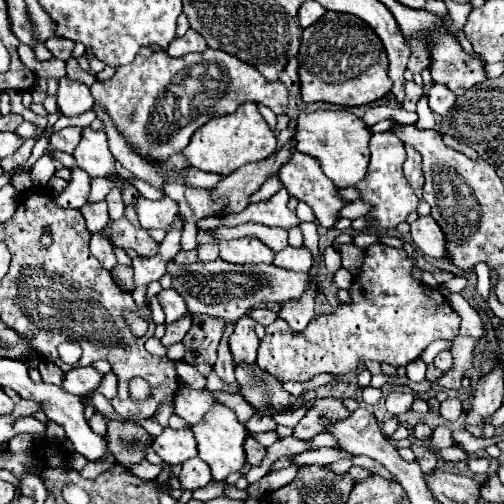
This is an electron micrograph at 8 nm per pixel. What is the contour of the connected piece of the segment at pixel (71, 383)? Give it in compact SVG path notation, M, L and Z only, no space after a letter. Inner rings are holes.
M73 367L63 377L63 391L73 395L85 395L89 391L95 391L101 383L101 373L97 373L93 367Z

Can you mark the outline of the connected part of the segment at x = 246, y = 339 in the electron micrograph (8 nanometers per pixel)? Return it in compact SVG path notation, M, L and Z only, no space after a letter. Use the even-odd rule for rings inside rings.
M243 317L235 323L235 333L229 339L229 347L233 353L235 365L255 365L257 359L257 347L259 339L253 331L257 323L251 323L251 319Z

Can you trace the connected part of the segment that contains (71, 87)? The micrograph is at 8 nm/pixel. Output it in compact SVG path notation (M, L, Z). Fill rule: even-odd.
M63 77L59 81L57 105L63 115L81 115L93 107L93 97L87 85Z

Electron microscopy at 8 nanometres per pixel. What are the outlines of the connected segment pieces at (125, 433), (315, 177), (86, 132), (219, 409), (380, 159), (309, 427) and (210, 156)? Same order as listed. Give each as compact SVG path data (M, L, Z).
M109 421L109 453L123 467L131 467L145 459L145 449L151 445L151 435L133 423Z
M295 151L293 157L291 157L291 161L279 169L279 177L281 177L285 189L287 189L293 197L305 201L305 203L313 209L313 213L315 213L315 217L317 217L317 221L319 221L321 227L325 227L325 229L333 229L333 227L335 227L335 223L339 221L339 211L341 211L349 201L345 201L345 199L339 195L339 189L335 187L335 183L331 183L331 181L319 171L319 163L315 163L315 159L303 155L303 153L299 153L299 151Z
M91 127L81 129L81 141L75 147L73 157L89 177L105 177L109 169L115 169L115 159L107 147L105 133L93 131Z
M217 403L213 405L207 415L203 417L201 423L193 425L191 427L195 439L197 439L197 449L199 449L199 459L203 459L209 469L211 469L211 475L215 481L225 481L225 477L229 473L235 473L239 471L243 465L245 465L245 451L243 451L243 443L245 443L245 437L247 437L247 429L237 421L235 413Z
M373 133L371 141L371 163L369 163L369 171L367 171L367 179L363 179L363 183L357 185L357 189L363 195L363 201L373 205L373 211L367 217L355 219L353 221L353 229L355 231L363 231L367 227L367 219L375 219L375 227L377 229L391 229L395 225L399 225L401 221L407 219L409 213L413 213L417 209L417 197L413 193L413 189L409 187L405 175L403 175L403 161L405 161L405 149L401 139L393 133Z
M315 399L313 405L307 409L303 419L295 425L297 439L313 439L319 433L327 431L329 423L337 423L347 419L351 413L339 399Z
M243 103L243 107L237 107L235 113L211 119L203 127L199 127L199 131L195 131L195 135L191 137L191 143L185 147L185 153L193 167L209 173L229 175L245 163L267 159L269 155L275 153L275 149L277 139L271 133L263 115L259 113L257 105Z

